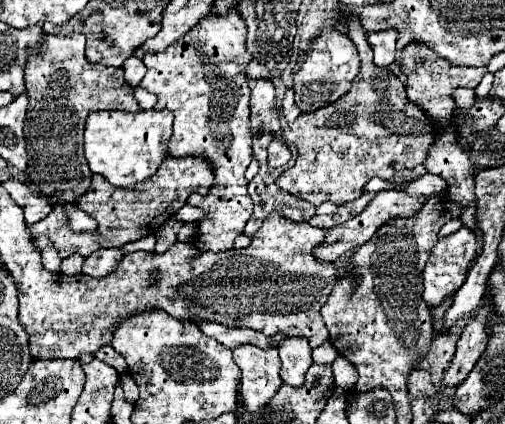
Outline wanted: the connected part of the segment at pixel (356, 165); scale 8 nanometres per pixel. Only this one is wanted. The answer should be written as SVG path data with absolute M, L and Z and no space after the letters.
M345 17L345 31L349 39L355 43L361 57L361 71L357 79L353 79L353 87L335 103L329 103L313 113L303 113L295 121L287 123L283 129L285 141L295 143L297 147L297 161L293 167L279 175L277 185L283 191L293 193L303 201L309 201L311 205L321 205L323 201L353 201L361 195L361 189L371 177L393 179L393 175L403 169L415 169L423 165L425 155L433 145L433 139L437 139L439 133L437 123L433 123L433 119L425 115L423 107L407 99L407 87L403 85L403 81L395 77L387 67L381 69L373 63L373 51L367 43L367 33L361 27L361 21L357 17Z

